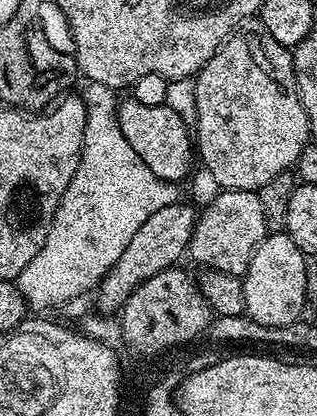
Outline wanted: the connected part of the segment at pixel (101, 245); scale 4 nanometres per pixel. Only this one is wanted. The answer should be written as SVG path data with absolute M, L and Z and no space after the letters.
M88 82L87 88L81 91L83 104L87 107L85 117L85 137L81 157L77 165L77 173L73 173L73 181L69 181L69 189L61 197L51 222L49 233L45 237L45 245L41 245L41 253L21 269L17 286L24 303L35 313L47 313L50 307L59 307L87 290L98 288L99 282L109 273L109 269L125 253L129 241L133 241L133 233L153 217L165 205L176 202L176 184L167 183L137 153L133 153L129 141L125 141L125 133L121 133L121 125L117 121L120 100L115 99L116 88L100 83Z

